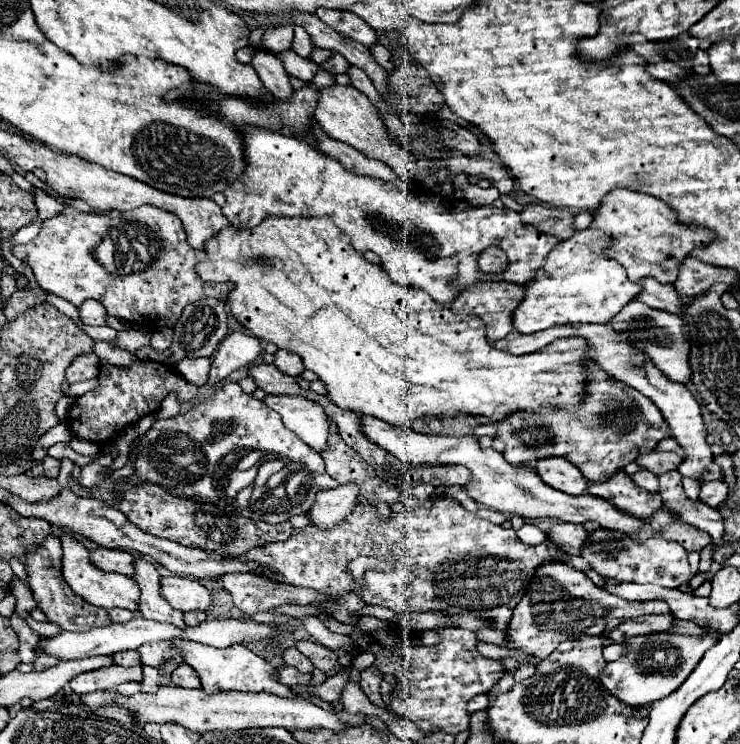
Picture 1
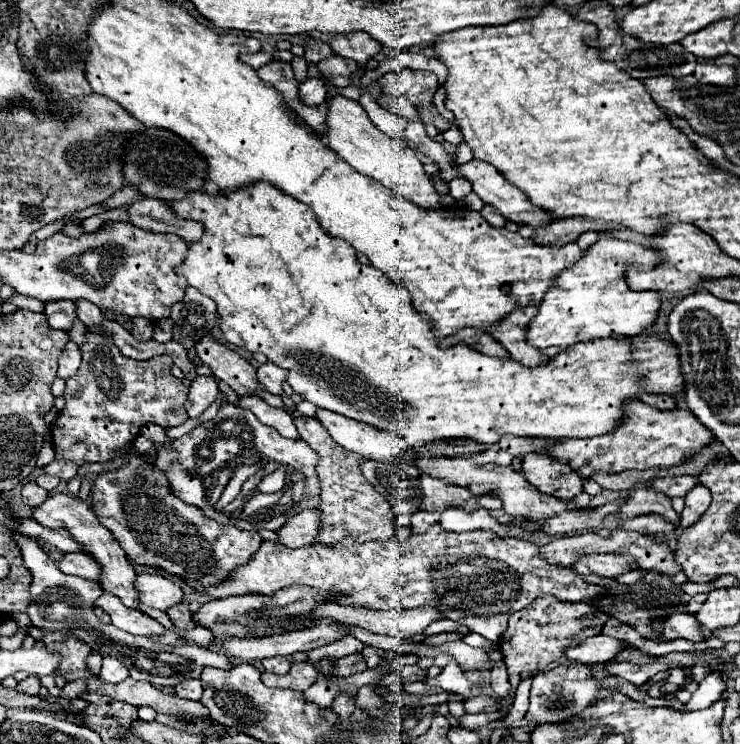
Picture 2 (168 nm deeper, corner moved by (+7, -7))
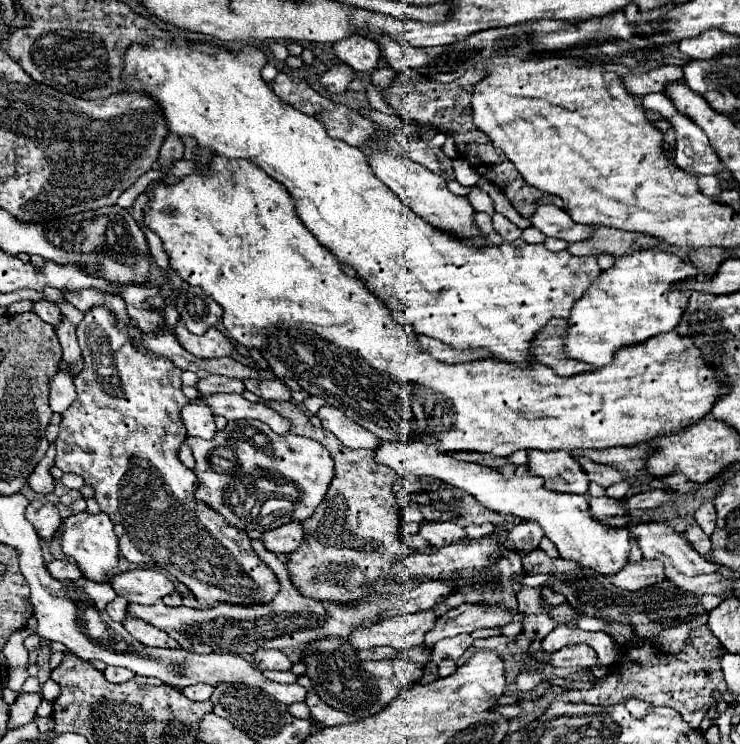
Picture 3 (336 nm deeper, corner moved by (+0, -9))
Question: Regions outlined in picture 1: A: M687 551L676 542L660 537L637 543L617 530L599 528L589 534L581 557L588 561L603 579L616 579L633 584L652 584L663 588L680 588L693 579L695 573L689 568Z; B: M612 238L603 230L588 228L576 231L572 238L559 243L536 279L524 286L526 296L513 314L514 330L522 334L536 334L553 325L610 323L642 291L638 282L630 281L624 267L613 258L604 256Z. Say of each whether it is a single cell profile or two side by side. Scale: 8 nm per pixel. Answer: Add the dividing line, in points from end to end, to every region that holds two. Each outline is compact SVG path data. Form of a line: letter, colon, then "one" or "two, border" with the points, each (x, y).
A: one
B: one

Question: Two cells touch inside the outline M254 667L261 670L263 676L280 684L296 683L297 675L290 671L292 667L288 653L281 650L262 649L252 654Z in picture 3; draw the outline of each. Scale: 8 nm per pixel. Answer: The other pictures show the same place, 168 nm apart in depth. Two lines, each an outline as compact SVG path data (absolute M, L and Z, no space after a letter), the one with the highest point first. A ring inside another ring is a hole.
M262 649L253 653L252 657L255 660L254 667L261 671L290 671L293 664L288 653L281 650Z
M262 671L263 676L272 680L272 682L278 682L280 684L296 683L297 675L291 671Z

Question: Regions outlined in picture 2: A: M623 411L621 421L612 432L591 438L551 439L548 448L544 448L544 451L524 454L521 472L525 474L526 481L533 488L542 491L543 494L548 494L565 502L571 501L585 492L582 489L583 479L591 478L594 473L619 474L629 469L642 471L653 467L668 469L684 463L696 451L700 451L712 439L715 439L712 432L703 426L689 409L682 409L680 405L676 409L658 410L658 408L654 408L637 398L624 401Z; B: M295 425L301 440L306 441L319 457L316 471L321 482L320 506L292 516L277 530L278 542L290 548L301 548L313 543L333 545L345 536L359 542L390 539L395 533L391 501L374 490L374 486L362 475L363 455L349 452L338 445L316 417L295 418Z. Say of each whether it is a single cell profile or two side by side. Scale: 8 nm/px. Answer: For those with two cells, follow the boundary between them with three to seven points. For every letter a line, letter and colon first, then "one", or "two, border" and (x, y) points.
A: two, border (543, 452), (555, 459), (566, 462), (583, 478)
B: two, border (319, 508), (321, 511), (321, 523), (315, 537), (315, 542)

